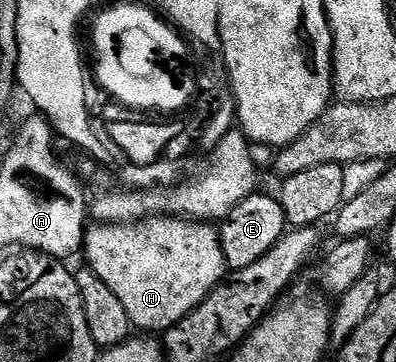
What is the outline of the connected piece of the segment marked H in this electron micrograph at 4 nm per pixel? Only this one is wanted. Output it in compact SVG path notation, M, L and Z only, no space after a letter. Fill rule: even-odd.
M156 215L130 225L95 223L83 235L82 256L87 256L86 268L92 269L121 299L125 315L129 315L132 326L139 329L166 331L185 319L224 280L227 260L219 242L219 229L214 224L193 221L174 215Z

